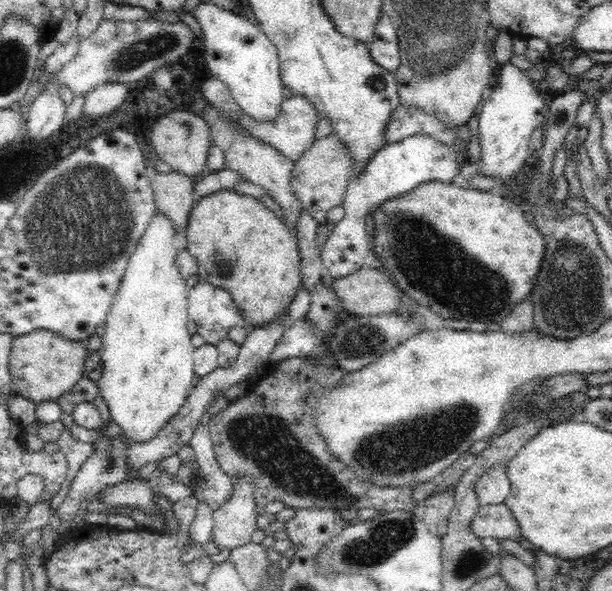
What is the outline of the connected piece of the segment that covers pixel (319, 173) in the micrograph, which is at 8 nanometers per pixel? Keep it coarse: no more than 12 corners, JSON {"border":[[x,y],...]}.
{"border":[[332,132],[294,162],[290,186],[322,225],[356,156]]}

